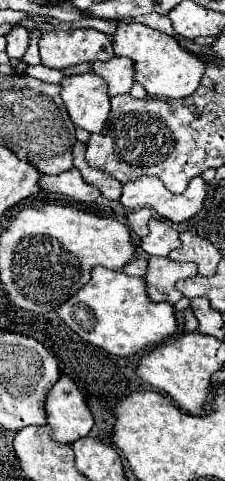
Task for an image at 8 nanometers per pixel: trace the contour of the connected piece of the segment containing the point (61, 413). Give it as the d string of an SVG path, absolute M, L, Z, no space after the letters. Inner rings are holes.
M61 376L53 384L45 400L45 412L47 422L55 432L53 438L63 444L87 436L95 424L87 400L71 376Z

